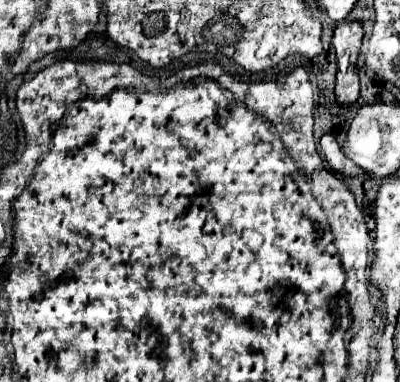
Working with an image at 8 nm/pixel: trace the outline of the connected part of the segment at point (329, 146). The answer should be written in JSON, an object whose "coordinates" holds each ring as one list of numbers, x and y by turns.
{"coordinates":[[322,135,320,139,320,149,328,161,328,165,334,169,334,171,340,171,342,175,358,175,360,169,356,163,352,163,350,159,346,159,346,155,342,153,338,141,334,139,334,135]]}

